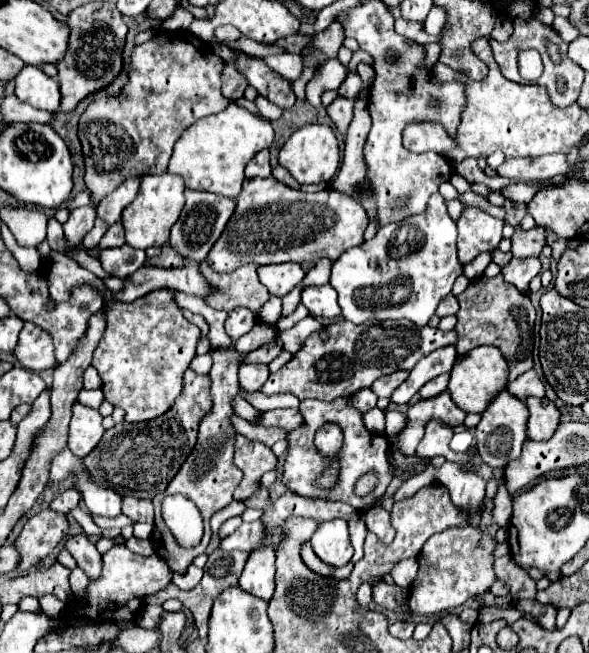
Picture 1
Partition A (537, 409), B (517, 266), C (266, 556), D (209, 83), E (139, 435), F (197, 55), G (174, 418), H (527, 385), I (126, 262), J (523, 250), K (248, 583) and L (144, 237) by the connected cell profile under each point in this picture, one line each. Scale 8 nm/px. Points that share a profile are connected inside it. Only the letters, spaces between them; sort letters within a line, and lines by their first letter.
A
B
C K
D F
E G
H
I
J
L

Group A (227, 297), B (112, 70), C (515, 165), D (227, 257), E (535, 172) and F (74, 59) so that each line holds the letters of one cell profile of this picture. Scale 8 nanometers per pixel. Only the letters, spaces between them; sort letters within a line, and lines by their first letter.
A
B F
C E
D

